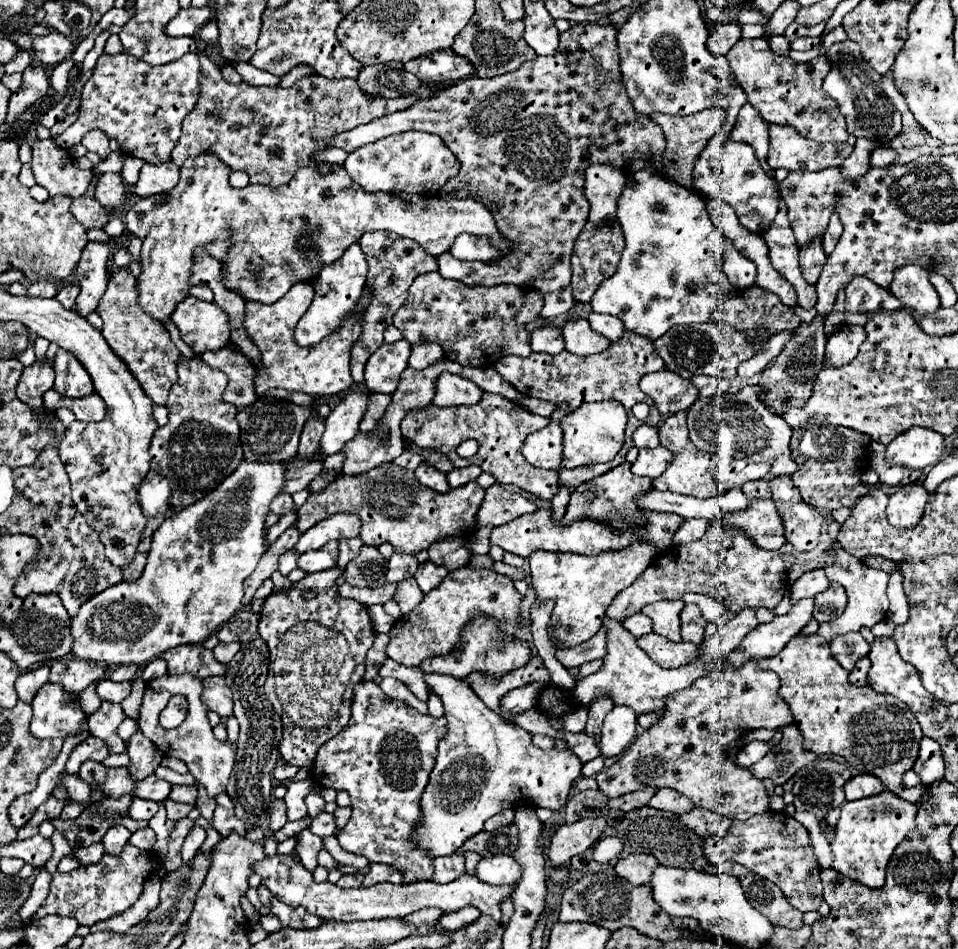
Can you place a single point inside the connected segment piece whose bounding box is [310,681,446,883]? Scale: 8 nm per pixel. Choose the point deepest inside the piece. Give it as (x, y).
(383, 757)

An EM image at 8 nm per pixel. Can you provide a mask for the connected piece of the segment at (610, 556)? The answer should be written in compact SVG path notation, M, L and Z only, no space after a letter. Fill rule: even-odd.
M634 543L624 551L610 551L604 555L576 555L576 553L546 553L534 551L530 555L530 575L532 587L536 591L536 601L546 603L554 601L554 609L550 615L548 635L558 649L576 647L588 641L598 633L602 619L606 615L608 605L634 579L652 563L656 555L656 547L648 543Z

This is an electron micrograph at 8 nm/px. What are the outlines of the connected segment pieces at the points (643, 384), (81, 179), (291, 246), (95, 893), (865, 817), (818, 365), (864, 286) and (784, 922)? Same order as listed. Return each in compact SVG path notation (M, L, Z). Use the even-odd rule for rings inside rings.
M666 369L658 373L646 373L640 379L640 389L648 397L652 397L656 409L664 417L678 411L686 411L690 403L698 399L698 391L688 379L682 379L680 375Z
M52 137L50 139L36 139L32 145L32 169L34 169L34 179L38 185L46 187L50 195L68 195L68 197L80 197L88 189L92 181L91 170L80 170L74 167L74 159L68 149L60 147Z
M198 155L194 159L188 159L180 167L180 181L176 187L166 193L140 199L124 217L128 233L136 235L142 241L142 271L136 277L138 305L162 325L172 317L176 305L186 299L192 287L190 275L196 249L204 249L210 257L220 261L220 281L226 289L240 293L246 301L260 303L276 303L288 293L292 285L312 281L322 267L340 259L340 255L366 231L382 229L400 237L408 237L434 257L450 251L454 239L460 233L486 237L500 255L510 255L516 249L516 245L498 231L492 213L476 199L442 201L426 195L366 193L362 187L356 187L356 183L352 183L342 165L336 165L336 171L328 175L316 175L316 171L300 171L300 175L296 175L296 179L288 183L288 187L280 187L278 191L270 191L270 187L262 185L246 185L242 189L234 189L228 183L228 175L230 167L214 155ZM304 235L310 239L310 247L300 247L300 239Z
M54 831L52 845L52 856L45 864L46 869L54 877L50 895L48 895L46 903L38 909L38 913L32 917L32 921L42 919L50 913L58 913L58 915L74 917L80 925L90 927L98 921L120 915L136 903L136 899L140 897L140 893L144 889L144 883L150 879L150 875L154 875L154 867L160 865L160 859L152 851L140 851L138 847L126 845L122 849L122 853L118 855L104 855L98 865L78 867L70 873L58 873L56 856L62 859L68 855L68 841L66 841L66 837L62 837L60 831Z
M884 789L878 795L846 801L836 825L836 839L830 843L834 853L832 869L848 875L850 879L880 889L884 885L886 863L890 861L894 849L916 829L918 805L894 795L890 789Z
M816 315L816 317L812 319L812 323L802 323L802 325L796 329L794 339L790 339L790 341L784 345L782 353L780 353L776 359L772 359L772 361L766 365L766 369L760 373L758 385L768 391L768 393L764 395L764 401L766 401L778 415L784 413L782 401L786 399L786 395L790 395L796 405L800 405L804 399L808 399L810 389L812 389L812 383L814 383L816 375L818 375L820 369L822 369L824 343L826 343L824 317L822 317L822 315Z
M856 275L846 285L846 311L850 313L876 313L876 311L894 311L900 309L900 301L888 289L878 287L866 277Z
M748 873L748 877L742 879L742 887L752 907L766 915L772 925L788 929L798 929L804 925L802 913L788 903L784 893L772 881L766 881L756 873Z

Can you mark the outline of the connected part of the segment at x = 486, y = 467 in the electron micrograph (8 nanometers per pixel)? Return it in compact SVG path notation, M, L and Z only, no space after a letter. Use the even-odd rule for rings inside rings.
M482 391L482 399L476 405L460 405L460 407L426 405L408 411L400 423L400 429L402 429L402 437L408 443L414 443L422 449L442 451L448 459L452 459L454 467L464 467L474 463L482 471L492 473L500 485L516 485L542 499L552 499L558 491L558 473L530 465L520 453L520 447L526 441L526 437L534 431L540 431L548 423L550 423L548 417L534 415L528 409L524 409L520 403L514 403L496 393ZM466 439L476 439L480 443L478 453L470 459L462 459L456 453L456 447Z

